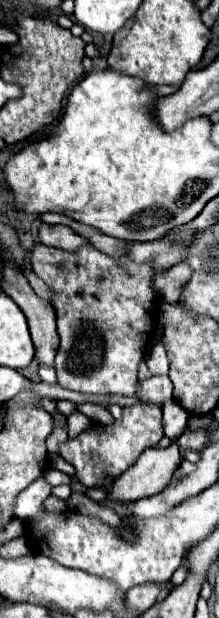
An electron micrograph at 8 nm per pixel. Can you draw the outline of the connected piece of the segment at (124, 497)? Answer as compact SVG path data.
M174 442L164 450L146 448L134 462L134 466L130 466L112 482L108 498L118 502L134 502L158 494L162 488L168 486L178 464L180 450Z

